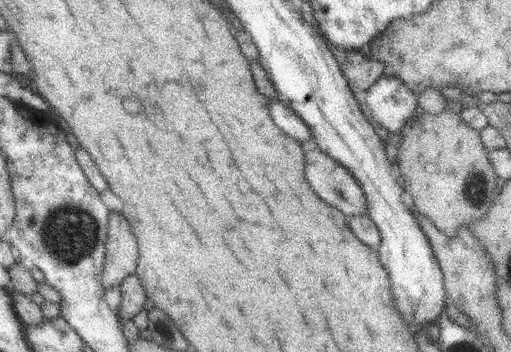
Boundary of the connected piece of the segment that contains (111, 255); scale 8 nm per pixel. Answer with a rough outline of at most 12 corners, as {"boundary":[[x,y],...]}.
{"boundary":[[109,216],[105,288],[121,286],[141,257],[131,222]]}

